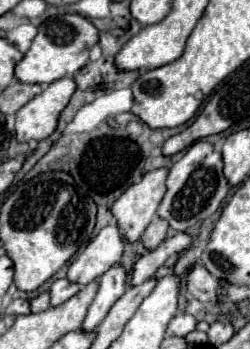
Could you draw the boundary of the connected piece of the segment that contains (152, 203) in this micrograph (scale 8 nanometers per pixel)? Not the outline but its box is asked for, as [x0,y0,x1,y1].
[112,168,168,242]

